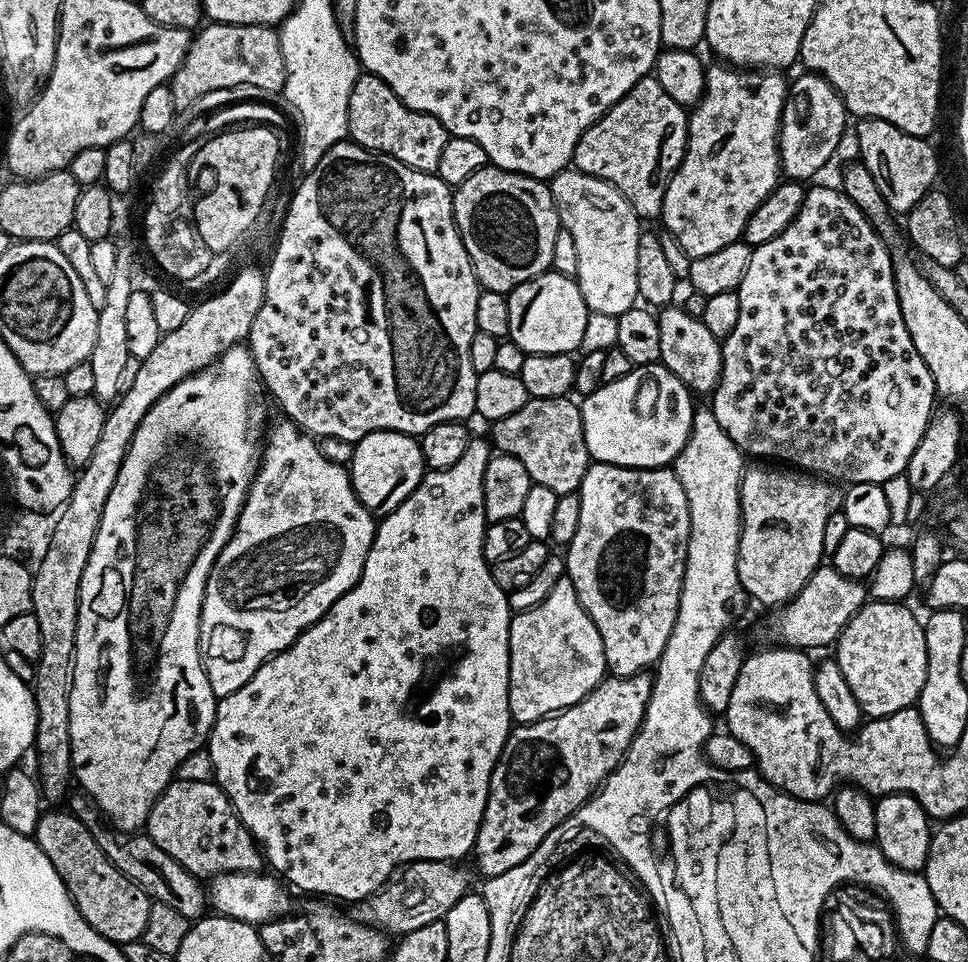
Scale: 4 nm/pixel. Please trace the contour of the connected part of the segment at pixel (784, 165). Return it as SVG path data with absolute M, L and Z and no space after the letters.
M816 73L802 74L791 85L792 95L784 101L777 143L780 146L781 173L787 179L808 182L831 162L846 128L848 111L827 79Z

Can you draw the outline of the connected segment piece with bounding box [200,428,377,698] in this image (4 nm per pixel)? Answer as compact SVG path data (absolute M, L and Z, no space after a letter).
M276 428L268 436L268 441L263 441L262 455L258 460L258 467L252 477L252 483L248 486L248 495L244 498L244 505L240 511L240 517L236 519L236 528L232 531L232 537L226 542L226 546L218 554L214 566L208 575L208 581L204 587L204 601L200 607L200 660L206 670L206 678L210 678L210 690L217 698L234 694L234 690L241 688L270 657L278 655L286 650L296 639L314 622L318 622L346 594L360 581L360 575L364 569L364 563L368 557L368 551L372 545L372 539L376 536L377 521L373 513L362 501L356 497L356 491L352 489L352 477L349 469L342 464L330 462L326 454L322 454L319 443L306 432Z

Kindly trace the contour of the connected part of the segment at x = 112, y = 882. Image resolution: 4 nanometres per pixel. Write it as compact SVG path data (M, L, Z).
M71 811L48 812L41 815L34 837L36 847L50 858L54 870L67 886L72 901L82 918L98 934L121 946L139 941L146 930L153 901L130 878L126 878L112 865L110 858L98 850L98 842L90 838L90 830Z

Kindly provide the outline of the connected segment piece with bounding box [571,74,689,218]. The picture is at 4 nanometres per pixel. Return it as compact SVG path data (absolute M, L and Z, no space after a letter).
M649 74L639 80L597 124L582 134L572 155L571 167L613 184L641 218L661 215L664 190L688 149L688 117L685 105L674 102Z

